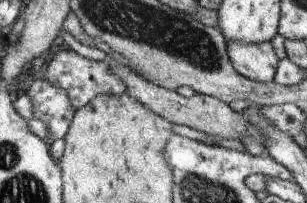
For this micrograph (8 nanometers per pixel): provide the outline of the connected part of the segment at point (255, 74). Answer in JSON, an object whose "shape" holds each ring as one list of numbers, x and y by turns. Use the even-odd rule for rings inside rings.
{"shape":[[228,41,227,52,232,67,242,77,260,83,275,81,279,59,270,43,244,45]]}

